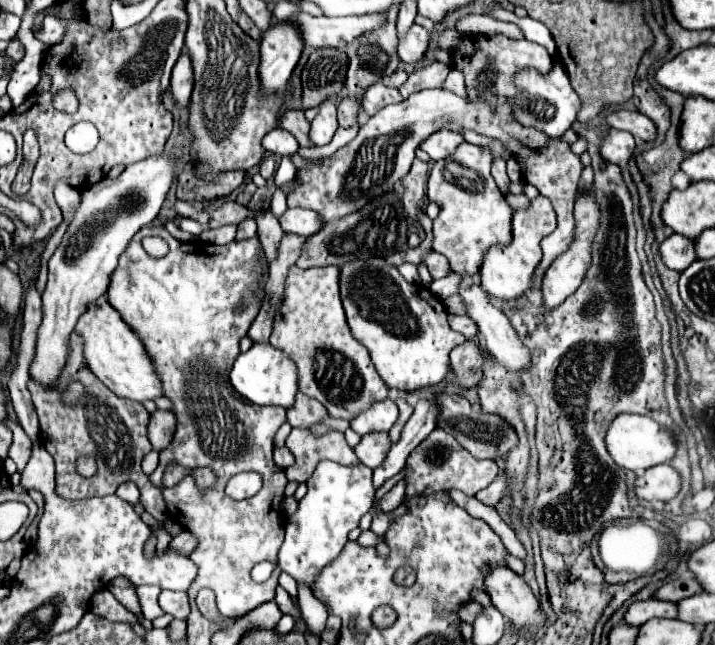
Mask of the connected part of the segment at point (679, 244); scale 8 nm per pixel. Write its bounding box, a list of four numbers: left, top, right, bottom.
[660,234,696,272]

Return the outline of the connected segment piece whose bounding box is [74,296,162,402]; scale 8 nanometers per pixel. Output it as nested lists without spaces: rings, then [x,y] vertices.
[[[100,296],[90,304],[90,308],[80,316],[74,332],[84,340],[84,358],[88,368],[116,394],[128,400],[144,402],[156,396],[162,396],[162,386],[154,370],[152,360],[148,358],[140,338],[128,328],[120,314],[110,306],[106,296]]]

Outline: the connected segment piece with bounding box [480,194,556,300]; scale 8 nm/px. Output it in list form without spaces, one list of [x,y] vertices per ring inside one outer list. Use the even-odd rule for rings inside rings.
[[[542,194],[534,200],[530,200],[530,208],[514,210],[512,240],[510,240],[510,244],[494,246],[486,252],[486,256],[482,260],[482,268],[480,268],[480,286],[490,296],[496,296],[502,300],[514,300],[520,294],[524,294],[530,288],[532,272],[542,258],[540,242],[544,236],[554,232],[554,228],[556,228],[554,208],[550,206],[550,200],[546,200],[546,196],[542,196]]]

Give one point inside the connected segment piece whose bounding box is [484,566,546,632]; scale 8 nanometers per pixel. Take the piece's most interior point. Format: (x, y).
(510, 594)

